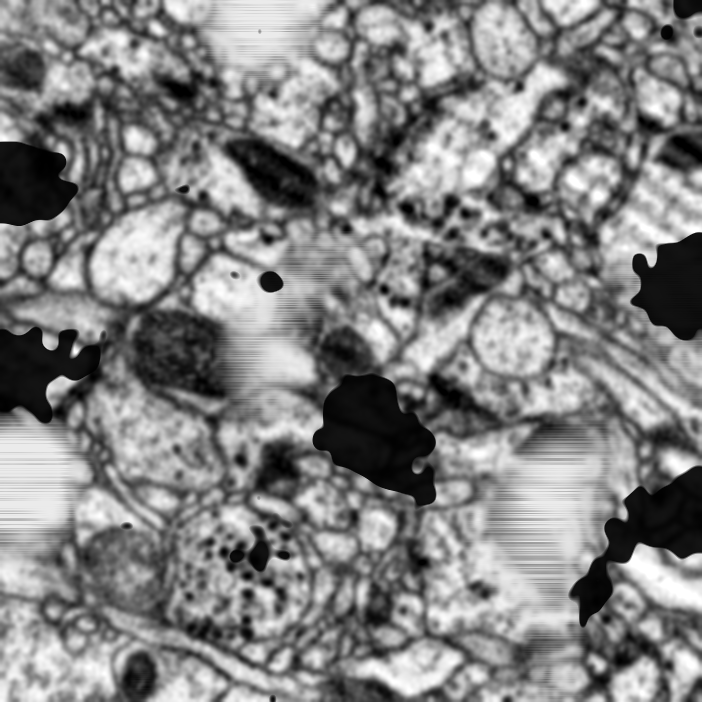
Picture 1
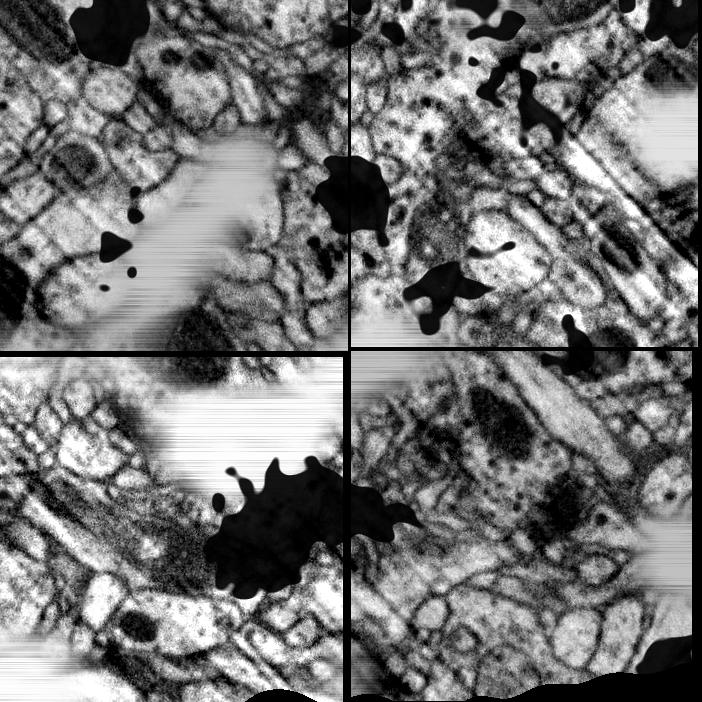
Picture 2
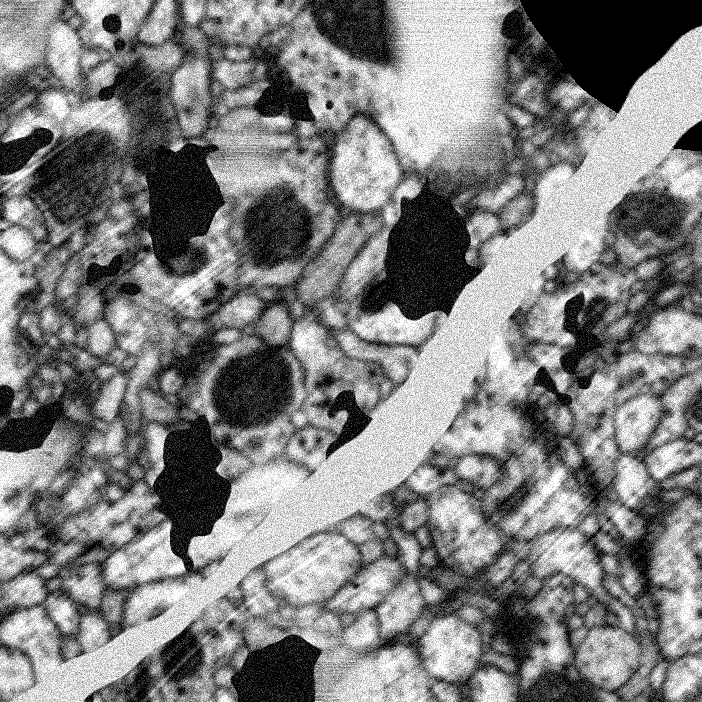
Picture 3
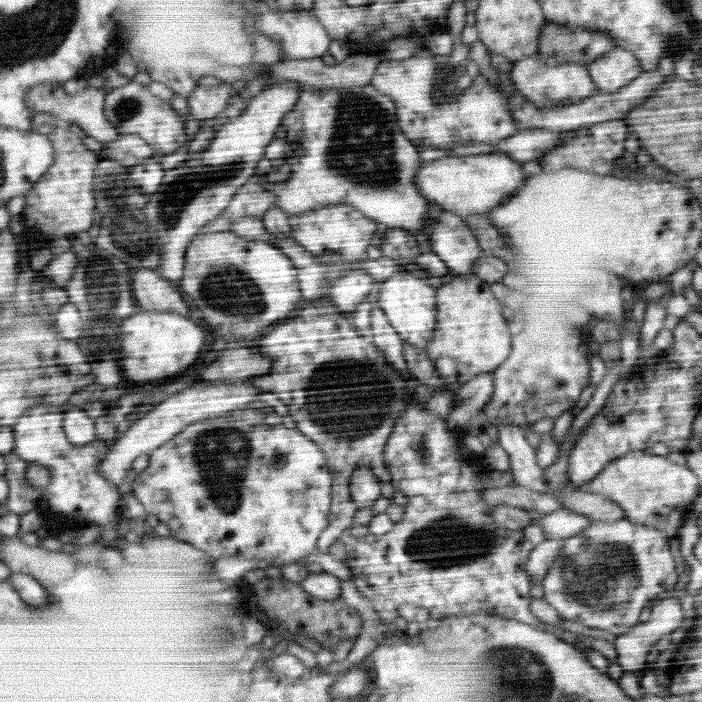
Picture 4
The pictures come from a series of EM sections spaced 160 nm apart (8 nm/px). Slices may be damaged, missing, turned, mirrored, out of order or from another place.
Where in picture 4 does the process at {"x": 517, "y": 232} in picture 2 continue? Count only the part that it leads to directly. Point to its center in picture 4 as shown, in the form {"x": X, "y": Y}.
{"x": 472, "y": 338}

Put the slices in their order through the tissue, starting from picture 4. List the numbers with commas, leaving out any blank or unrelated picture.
4, 3, 2, 1

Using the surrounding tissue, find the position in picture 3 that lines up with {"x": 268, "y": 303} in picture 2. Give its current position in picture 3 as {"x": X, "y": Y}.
{"x": 298, "y": 309}

